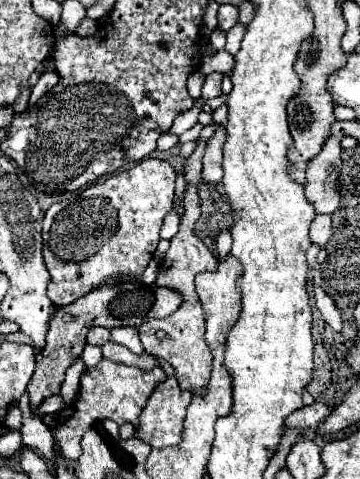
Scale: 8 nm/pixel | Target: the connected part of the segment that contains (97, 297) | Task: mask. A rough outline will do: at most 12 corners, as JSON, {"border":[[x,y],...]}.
{"border":[[146,283],[58,307],[26,387],[36,415],[58,395],[94,325],[140,327],[180,295]]}

